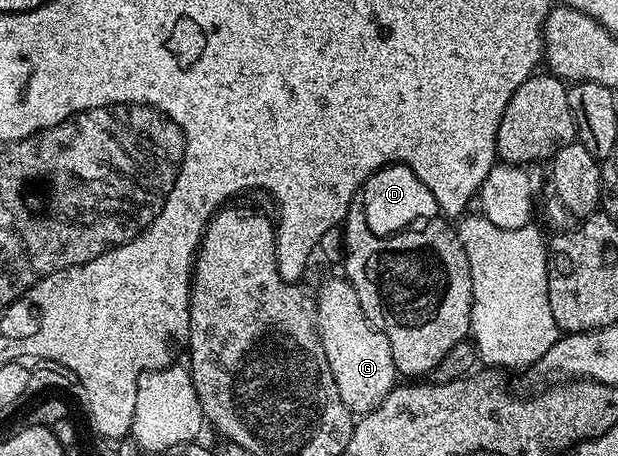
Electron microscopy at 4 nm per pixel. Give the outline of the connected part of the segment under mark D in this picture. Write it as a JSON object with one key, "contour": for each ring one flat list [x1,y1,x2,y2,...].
{"contour":[[392,163,375,173,363,187,361,201,369,230,382,238,402,233,415,223,430,221,440,213,436,197,412,172,411,167,403,163]]}

